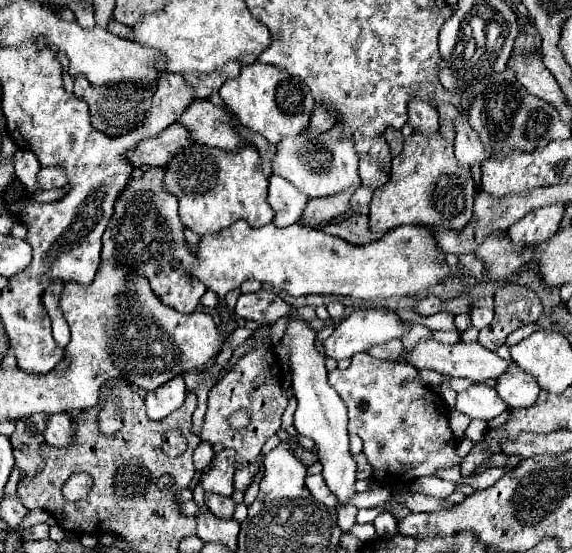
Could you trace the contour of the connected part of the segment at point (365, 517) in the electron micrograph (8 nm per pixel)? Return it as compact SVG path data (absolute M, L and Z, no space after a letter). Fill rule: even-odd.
M385 503L383 507L375 507L375 509L359 509L359 513L357 513L357 523L373 523L373 519L375 519L379 513L383 513L387 505L389 505L389 503Z

